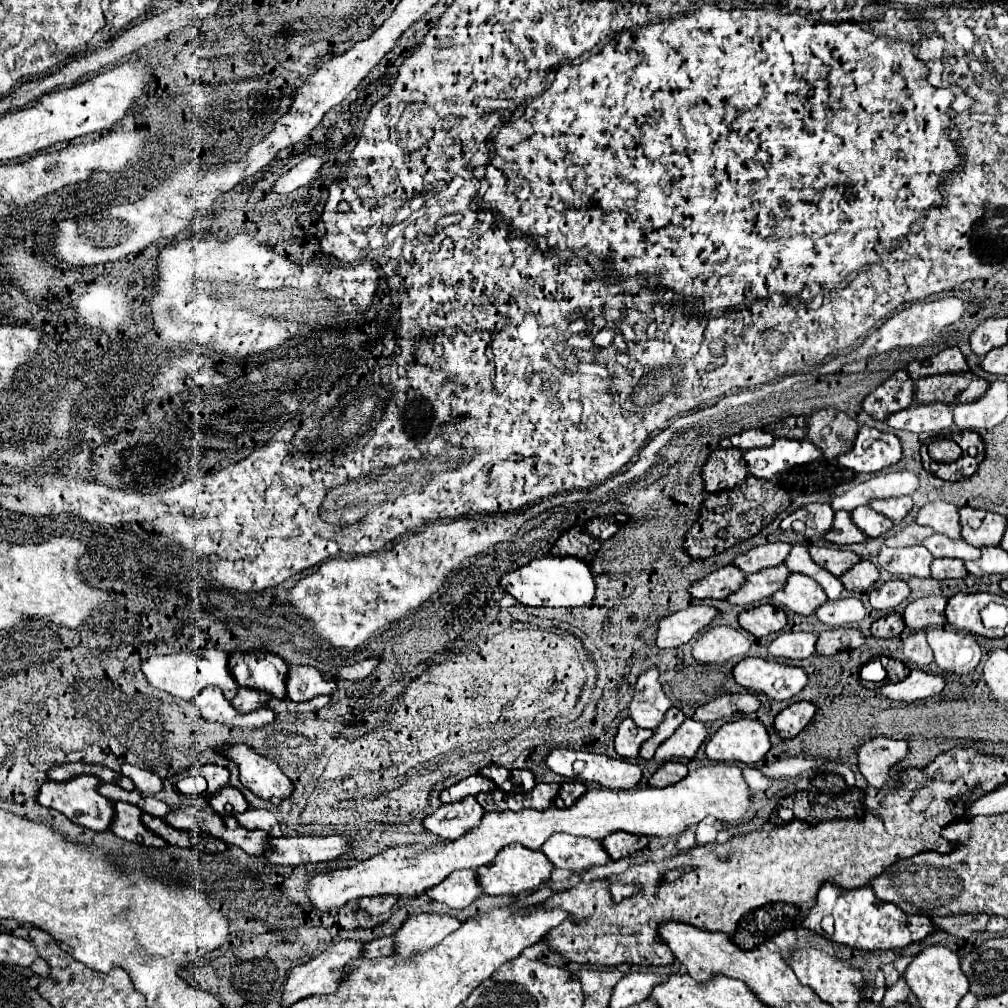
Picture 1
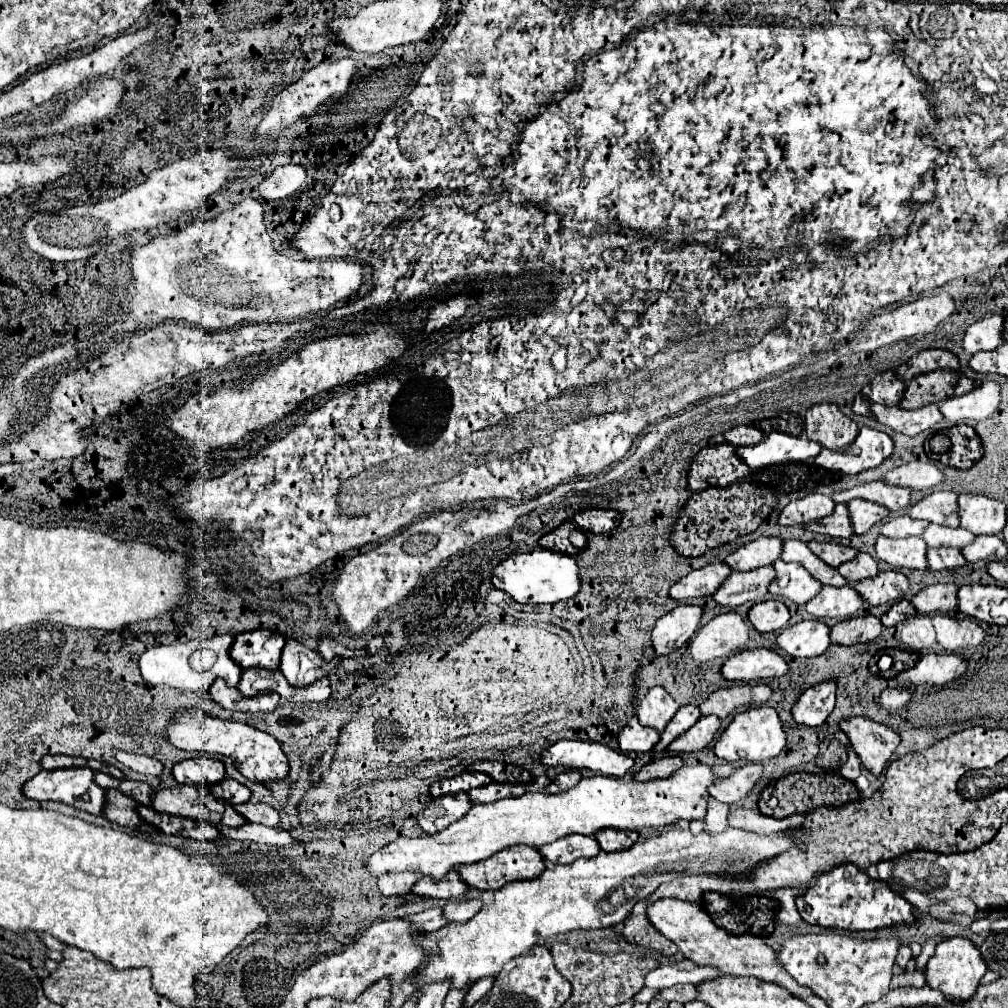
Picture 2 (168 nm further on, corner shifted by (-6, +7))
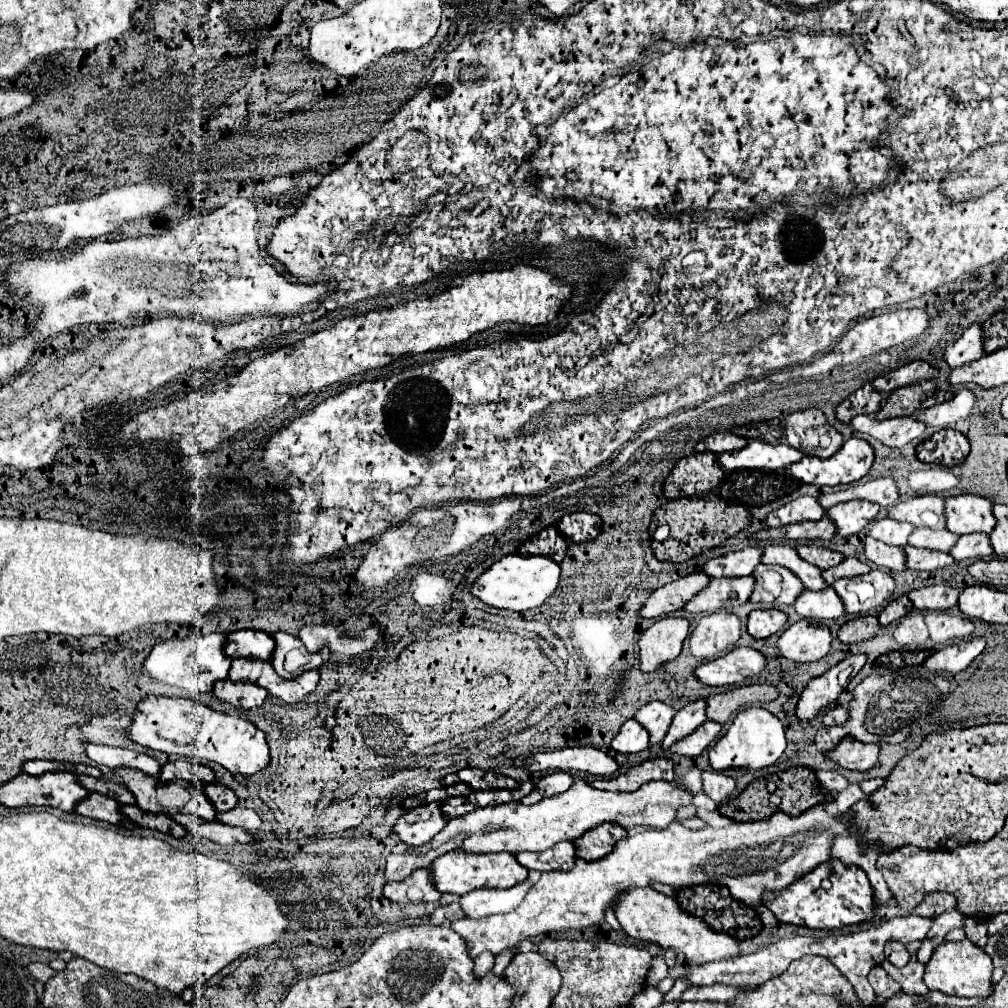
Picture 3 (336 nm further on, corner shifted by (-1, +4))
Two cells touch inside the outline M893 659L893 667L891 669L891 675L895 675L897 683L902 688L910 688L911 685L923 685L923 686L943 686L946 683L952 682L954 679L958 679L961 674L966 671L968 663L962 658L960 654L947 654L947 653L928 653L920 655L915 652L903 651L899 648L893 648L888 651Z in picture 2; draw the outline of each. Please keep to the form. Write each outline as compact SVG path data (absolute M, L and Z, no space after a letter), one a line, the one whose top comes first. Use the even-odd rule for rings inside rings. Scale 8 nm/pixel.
M893 648L888 651L890 656L892 656L893 659L893 667L891 669L891 675L896 675L901 673L902 671L905 671L906 669L910 669L913 666L916 665L918 662L918 659L920 659L920 654L915 653L915 652L907 652L903 651L899 648Z
M928 653L921 655L915 666L896 674L902 688L911 685L943 686L958 679L966 671L968 663L960 654Z

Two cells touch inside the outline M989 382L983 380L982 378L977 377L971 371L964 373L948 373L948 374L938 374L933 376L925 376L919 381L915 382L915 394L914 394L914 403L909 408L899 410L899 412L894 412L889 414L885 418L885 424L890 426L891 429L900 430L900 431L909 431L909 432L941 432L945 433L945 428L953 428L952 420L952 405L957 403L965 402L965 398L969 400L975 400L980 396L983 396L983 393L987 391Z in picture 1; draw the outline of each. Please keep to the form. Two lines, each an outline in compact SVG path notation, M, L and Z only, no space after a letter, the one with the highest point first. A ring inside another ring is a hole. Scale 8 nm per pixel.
M971 371L964 373L948 373L938 374L933 376L925 376L919 381L915 382L914 403L918 404L932 404L935 402L942 402L952 407L953 404L965 402L965 398L975 400L987 391L989 382L977 377Z
M942 402L913 403L909 408L889 414L885 424L891 429L909 432L941 432L953 428L952 407Z

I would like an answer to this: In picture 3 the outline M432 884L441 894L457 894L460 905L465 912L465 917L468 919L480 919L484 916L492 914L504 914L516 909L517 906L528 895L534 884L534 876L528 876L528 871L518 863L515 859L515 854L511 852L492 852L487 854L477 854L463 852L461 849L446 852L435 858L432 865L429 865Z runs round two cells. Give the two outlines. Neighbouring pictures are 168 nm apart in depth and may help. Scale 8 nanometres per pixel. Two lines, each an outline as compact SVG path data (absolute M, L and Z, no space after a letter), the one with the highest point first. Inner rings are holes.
M461 849L446 852L435 858L429 865L432 884L441 894L457 894L464 896L472 890L483 888L510 888L528 878L528 871L518 863L511 852L492 852L477 854L463 852Z
M534 876L510 888L483 888L472 890L459 898L468 919L480 919L492 914L504 914L516 909L528 895L534 884Z

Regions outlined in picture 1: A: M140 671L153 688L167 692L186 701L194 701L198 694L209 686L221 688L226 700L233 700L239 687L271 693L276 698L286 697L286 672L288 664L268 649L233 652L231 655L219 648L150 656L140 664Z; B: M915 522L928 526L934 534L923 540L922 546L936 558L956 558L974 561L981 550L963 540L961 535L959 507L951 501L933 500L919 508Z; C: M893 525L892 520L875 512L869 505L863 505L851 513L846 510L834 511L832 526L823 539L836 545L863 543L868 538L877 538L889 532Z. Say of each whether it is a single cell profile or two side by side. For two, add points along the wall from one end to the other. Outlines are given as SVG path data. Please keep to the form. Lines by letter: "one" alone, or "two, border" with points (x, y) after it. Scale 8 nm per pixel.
A: two, border (230, 655), (227, 660), (227, 667), (239, 686)
B: two, border (934, 533), (942, 533), (951, 538), (961, 538)
C: two, border (850, 513), (850, 519), (853, 524), (867, 538)

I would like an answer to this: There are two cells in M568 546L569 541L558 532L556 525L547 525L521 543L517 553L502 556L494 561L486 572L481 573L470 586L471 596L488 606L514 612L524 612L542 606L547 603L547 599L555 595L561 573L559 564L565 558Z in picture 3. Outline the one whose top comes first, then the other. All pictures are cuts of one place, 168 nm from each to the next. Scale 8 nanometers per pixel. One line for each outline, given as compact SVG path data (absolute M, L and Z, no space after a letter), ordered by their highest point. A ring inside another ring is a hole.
M547 525L521 543L517 553L523 556L546 556L560 564L567 554L568 546L569 541L558 532L556 525Z
M518 553L504 555L472 583L470 594L494 608L524 612L542 606L555 595L560 573L559 564L546 556L523 556Z

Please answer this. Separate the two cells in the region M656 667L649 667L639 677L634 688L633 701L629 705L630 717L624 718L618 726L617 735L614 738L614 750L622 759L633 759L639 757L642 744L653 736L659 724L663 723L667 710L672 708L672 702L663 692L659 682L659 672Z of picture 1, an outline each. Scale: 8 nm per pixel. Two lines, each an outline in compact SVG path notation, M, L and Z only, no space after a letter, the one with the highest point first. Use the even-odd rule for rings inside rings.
M649 667L639 677L634 688L633 701L629 705L631 721L636 726L654 731L663 723L672 702L663 692L656 667Z
M631 717L624 718L614 738L614 750L622 759L637 758L642 744L646 743L651 736L653 731L639 728L631 721Z

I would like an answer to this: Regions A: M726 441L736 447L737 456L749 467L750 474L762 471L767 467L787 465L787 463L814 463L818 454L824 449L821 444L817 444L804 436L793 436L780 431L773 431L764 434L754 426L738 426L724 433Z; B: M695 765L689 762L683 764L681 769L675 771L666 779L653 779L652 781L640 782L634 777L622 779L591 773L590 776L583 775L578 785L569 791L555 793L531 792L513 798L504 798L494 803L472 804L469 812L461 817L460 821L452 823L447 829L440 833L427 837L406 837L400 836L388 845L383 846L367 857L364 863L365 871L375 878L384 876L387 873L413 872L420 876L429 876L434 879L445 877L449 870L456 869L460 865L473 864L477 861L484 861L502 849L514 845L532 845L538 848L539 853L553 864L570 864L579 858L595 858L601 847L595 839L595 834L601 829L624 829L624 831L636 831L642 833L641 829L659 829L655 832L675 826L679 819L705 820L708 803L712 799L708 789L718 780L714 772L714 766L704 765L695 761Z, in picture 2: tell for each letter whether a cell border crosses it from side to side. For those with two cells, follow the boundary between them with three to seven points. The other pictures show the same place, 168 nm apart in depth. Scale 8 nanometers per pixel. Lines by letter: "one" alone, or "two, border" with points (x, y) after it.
A: two, border (765, 434), (760, 441), (754, 444), (742, 445), (736, 448)
B: two, border (593, 836), (572, 833), (556, 838), (551, 843), (543, 844), (538, 848)

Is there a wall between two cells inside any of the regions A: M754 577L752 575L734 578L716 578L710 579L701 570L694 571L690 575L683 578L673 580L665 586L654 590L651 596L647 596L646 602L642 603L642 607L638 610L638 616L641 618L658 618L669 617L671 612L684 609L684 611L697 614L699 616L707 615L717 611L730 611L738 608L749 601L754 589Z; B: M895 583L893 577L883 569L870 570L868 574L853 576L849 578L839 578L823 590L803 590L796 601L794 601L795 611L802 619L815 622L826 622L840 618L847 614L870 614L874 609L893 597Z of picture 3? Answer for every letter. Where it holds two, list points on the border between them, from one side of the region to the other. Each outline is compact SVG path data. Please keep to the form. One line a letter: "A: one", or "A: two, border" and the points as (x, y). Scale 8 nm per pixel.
A: two, border (711, 579), (696, 593), (683, 608)
B: two, border (832, 585), (841, 600), (845, 612)

